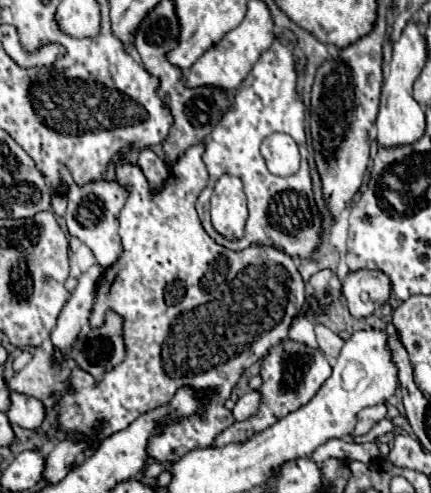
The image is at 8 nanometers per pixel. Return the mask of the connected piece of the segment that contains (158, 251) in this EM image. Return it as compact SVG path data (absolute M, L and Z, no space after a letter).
M205 144L191 146L171 168L171 174L165 186L159 192L153 192L143 176L143 172L121 160L117 164L117 180L131 190L125 208L119 214L119 236L123 242L123 252L119 260L109 266L97 286L97 296L91 314L91 328L101 328L105 324L107 310L113 310L123 320L123 340L125 340L125 360L105 372L105 376L97 382L83 368L73 368L69 374L69 390L59 394L57 404L53 406L57 414L57 430L67 436L89 436L91 444L85 448L85 458L89 458L97 448L91 428L97 430L99 440L109 438L113 432L125 430L133 420L151 412L153 408L169 404L177 394L177 388L189 386L195 392L213 392L213 400L205 404L205 412L197 412L197 416L187 416L185 420L165 422L161 432L151 436L147 442L149 458L169 464L179 460L185 452L193 448L211 446L213 440L231 426L233 414L223 406L231 396L231 390L239 382L241 374L259 362L265 352L283 342L293 320L301 314L303 302L293 294L293 286L305 286L297 264L285 252L277 248L249 246L247 250L233 252L219 244L215 244L203 230L195 202L201 190L207 186L209 174L203 162Z

